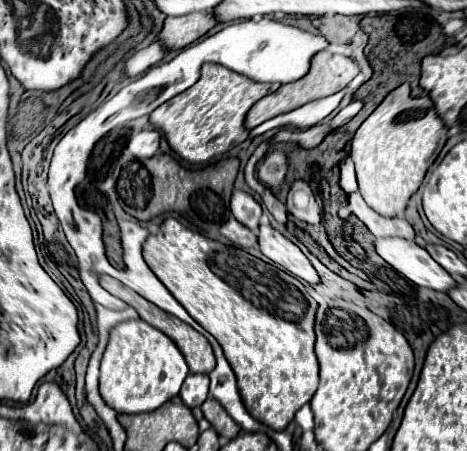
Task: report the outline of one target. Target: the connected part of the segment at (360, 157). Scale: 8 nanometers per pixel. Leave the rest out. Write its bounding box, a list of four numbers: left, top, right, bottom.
[351,85,447,217]

